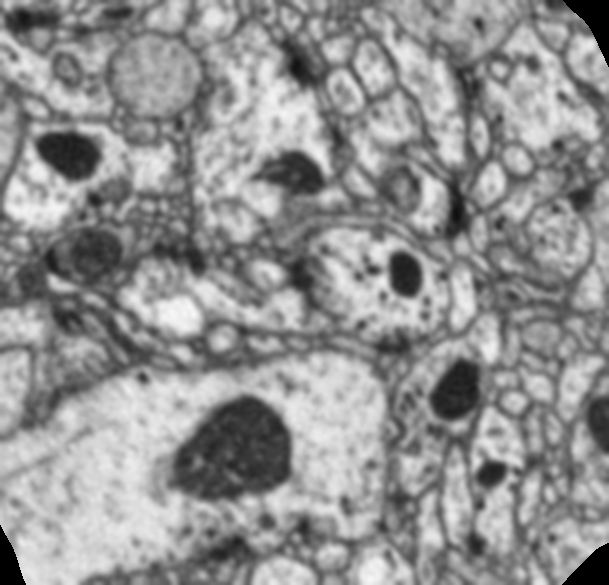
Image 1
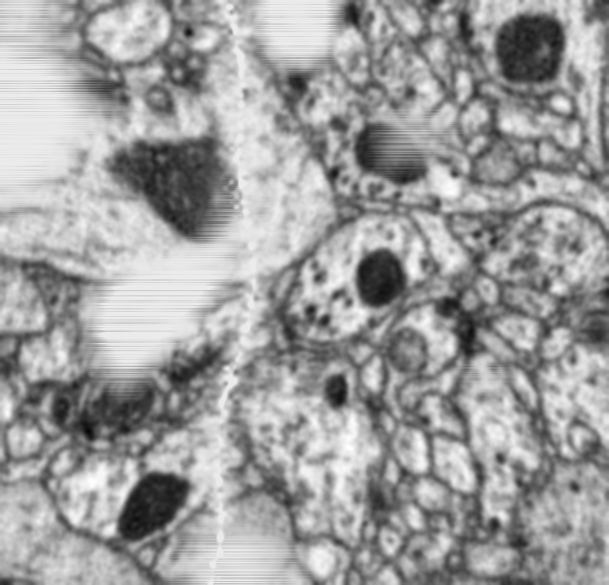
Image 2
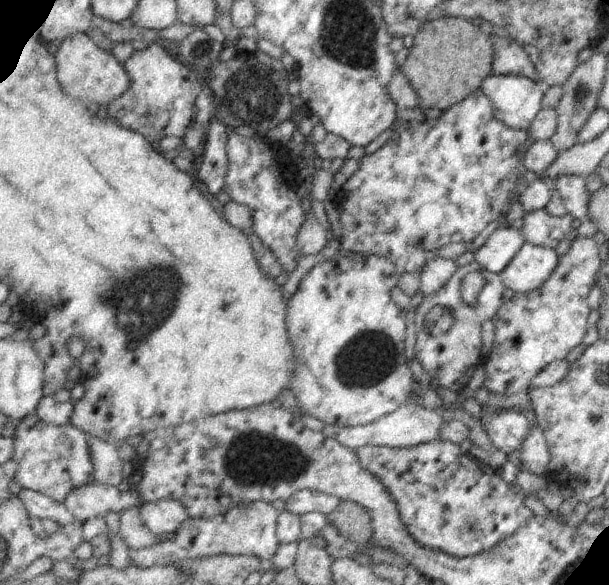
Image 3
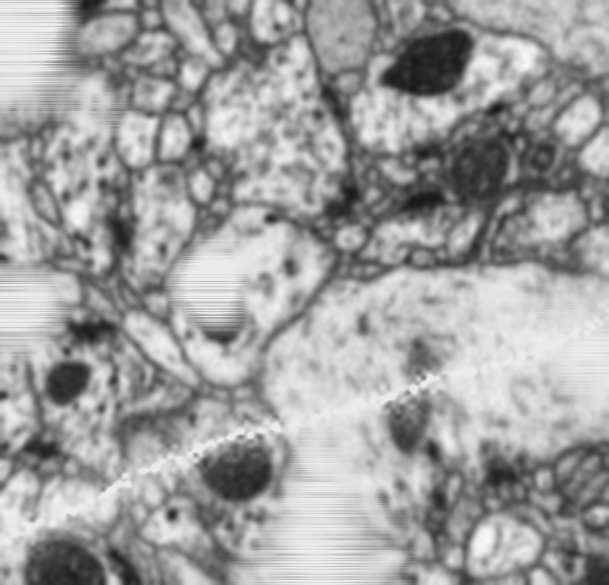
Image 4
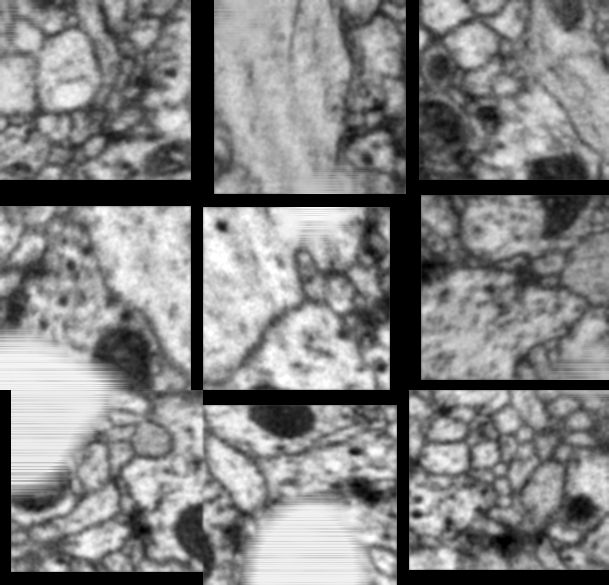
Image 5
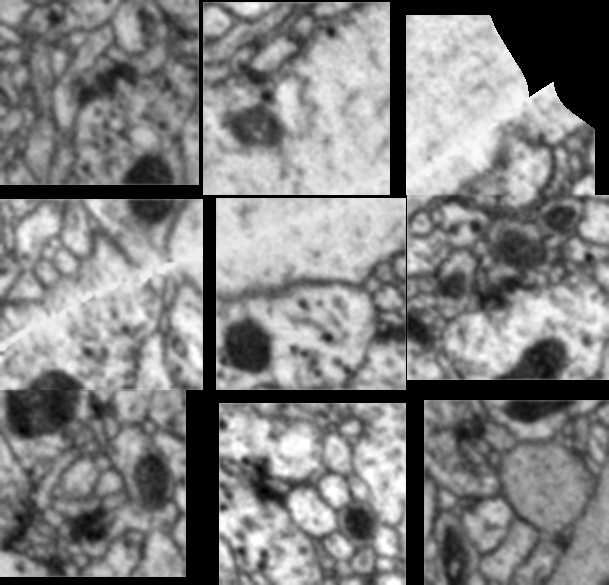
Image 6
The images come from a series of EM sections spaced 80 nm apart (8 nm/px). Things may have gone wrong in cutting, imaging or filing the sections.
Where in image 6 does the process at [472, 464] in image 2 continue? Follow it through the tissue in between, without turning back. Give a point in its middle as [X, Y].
[315, 518]

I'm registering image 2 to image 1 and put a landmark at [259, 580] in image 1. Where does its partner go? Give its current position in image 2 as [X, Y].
[113, 45]

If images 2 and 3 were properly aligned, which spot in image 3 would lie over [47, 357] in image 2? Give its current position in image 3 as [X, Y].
[160, 69]

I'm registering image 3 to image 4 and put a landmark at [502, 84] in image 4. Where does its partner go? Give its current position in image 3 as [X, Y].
[283, 26]

